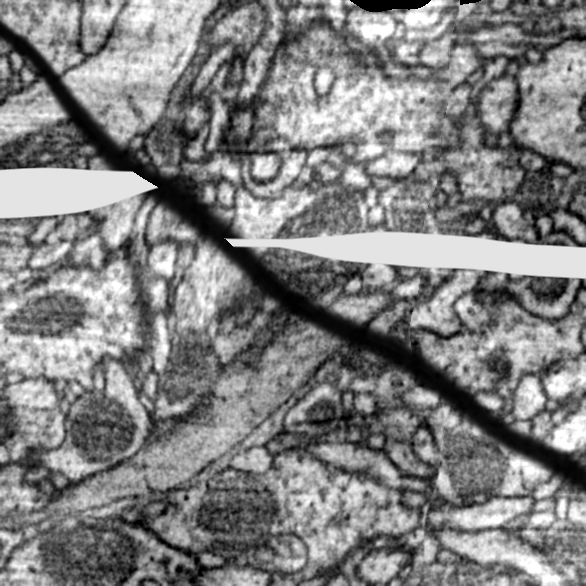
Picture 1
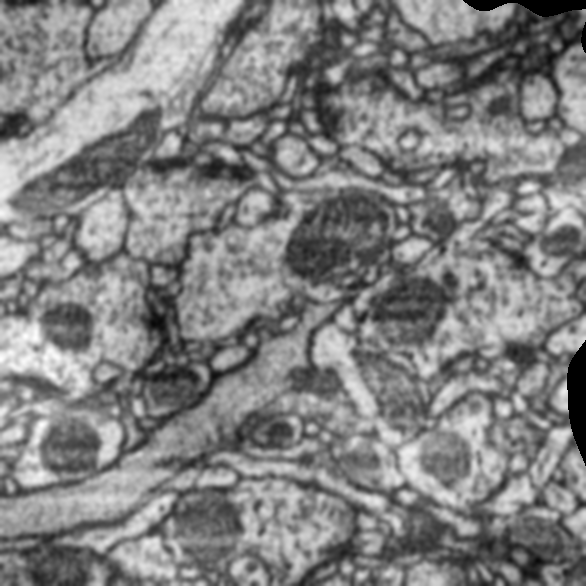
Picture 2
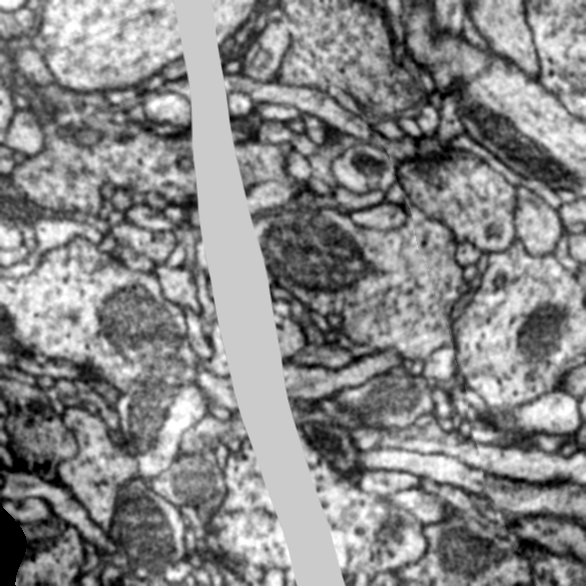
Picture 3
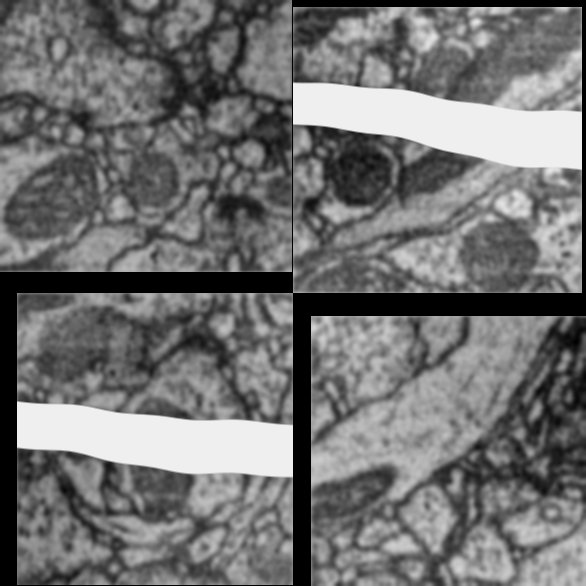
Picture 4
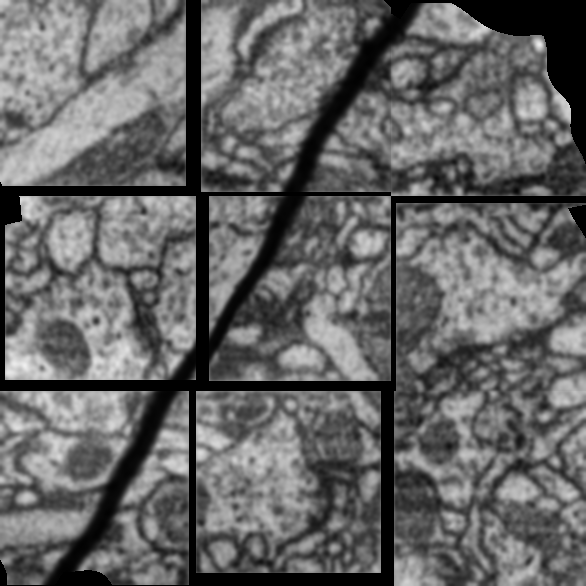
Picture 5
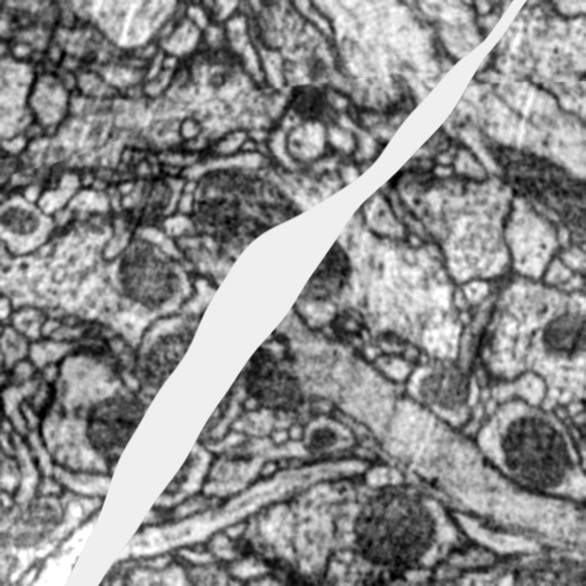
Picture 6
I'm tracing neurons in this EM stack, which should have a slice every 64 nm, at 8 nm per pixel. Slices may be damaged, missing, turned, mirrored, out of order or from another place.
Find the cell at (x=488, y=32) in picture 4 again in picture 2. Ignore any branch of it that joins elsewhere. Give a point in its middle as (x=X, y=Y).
(x=231, y=357)

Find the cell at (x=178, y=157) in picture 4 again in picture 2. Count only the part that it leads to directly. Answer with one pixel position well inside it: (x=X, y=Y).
(x=435, y=219)

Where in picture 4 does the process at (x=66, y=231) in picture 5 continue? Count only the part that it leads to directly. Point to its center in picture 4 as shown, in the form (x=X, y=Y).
(x=429, y=516)

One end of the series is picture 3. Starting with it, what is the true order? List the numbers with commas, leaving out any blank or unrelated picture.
3, 5, 2, 6, 1, 4

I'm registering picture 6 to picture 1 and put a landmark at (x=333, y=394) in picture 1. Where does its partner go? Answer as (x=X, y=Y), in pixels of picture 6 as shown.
(x=310, y=426)

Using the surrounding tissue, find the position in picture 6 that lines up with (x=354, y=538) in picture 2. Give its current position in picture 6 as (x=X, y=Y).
(x=253, y=543)

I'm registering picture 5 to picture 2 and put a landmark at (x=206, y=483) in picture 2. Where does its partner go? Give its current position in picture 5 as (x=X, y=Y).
(x=179, y=466)

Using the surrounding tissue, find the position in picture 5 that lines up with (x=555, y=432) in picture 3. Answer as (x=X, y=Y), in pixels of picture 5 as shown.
(x=39, y=466)

